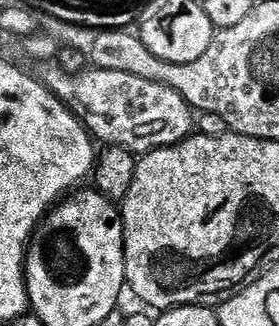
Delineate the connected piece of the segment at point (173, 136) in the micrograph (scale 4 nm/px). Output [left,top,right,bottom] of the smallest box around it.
[42,66,193,154]

